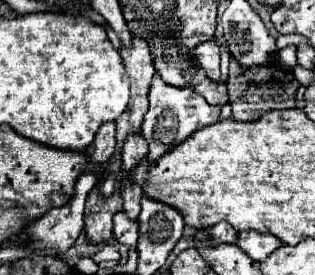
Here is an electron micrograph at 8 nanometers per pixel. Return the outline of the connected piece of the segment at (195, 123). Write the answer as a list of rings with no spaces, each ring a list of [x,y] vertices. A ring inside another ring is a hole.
[[[155,74],[151,88],[149,88],[149,110],[147,110],[147,114],[143,118],[143,126],[141,126],[141,132],[143,132],[145,140],[149,142],[147,158],[151,162],[155,162],[165,152],[179,146],[195,130],[219,122],[219,112],[221,112],[221,106],[211,106],[193,88],[167,86],[167,82],[163,82],[163,78],[159,78],[159,74]]]

